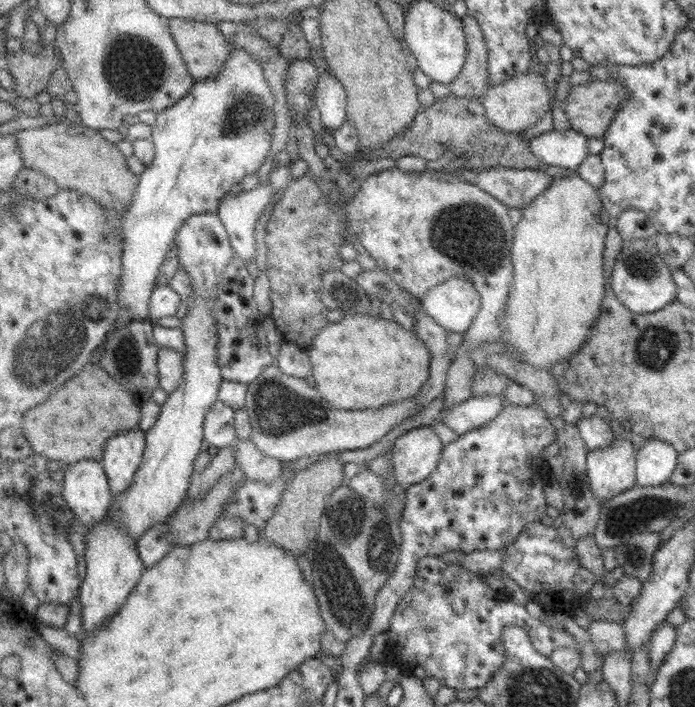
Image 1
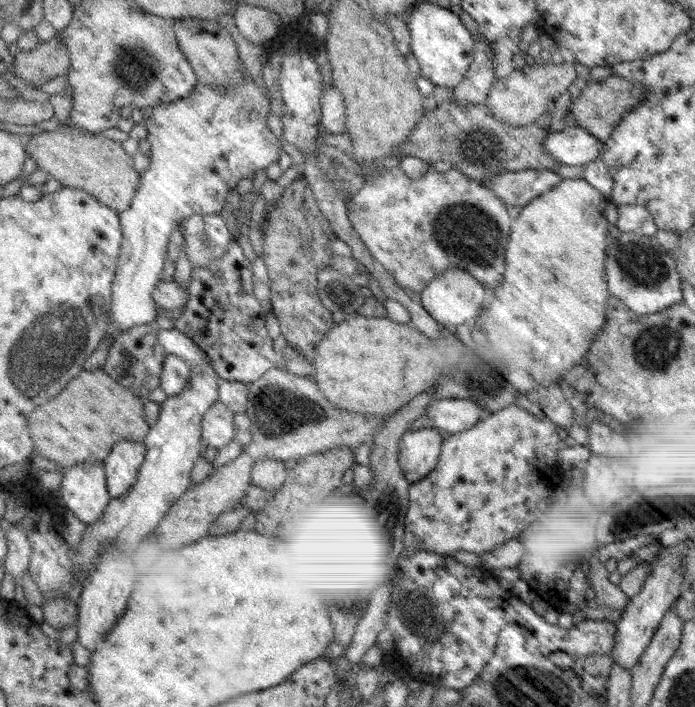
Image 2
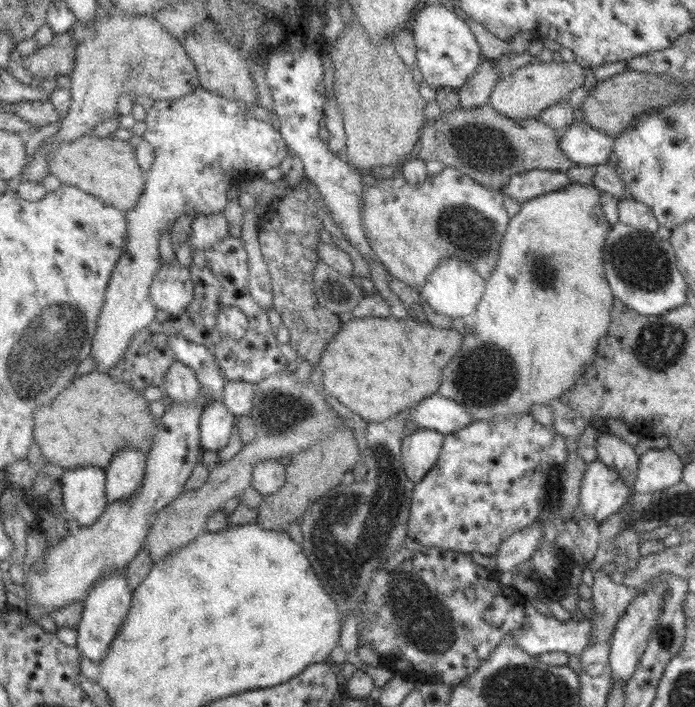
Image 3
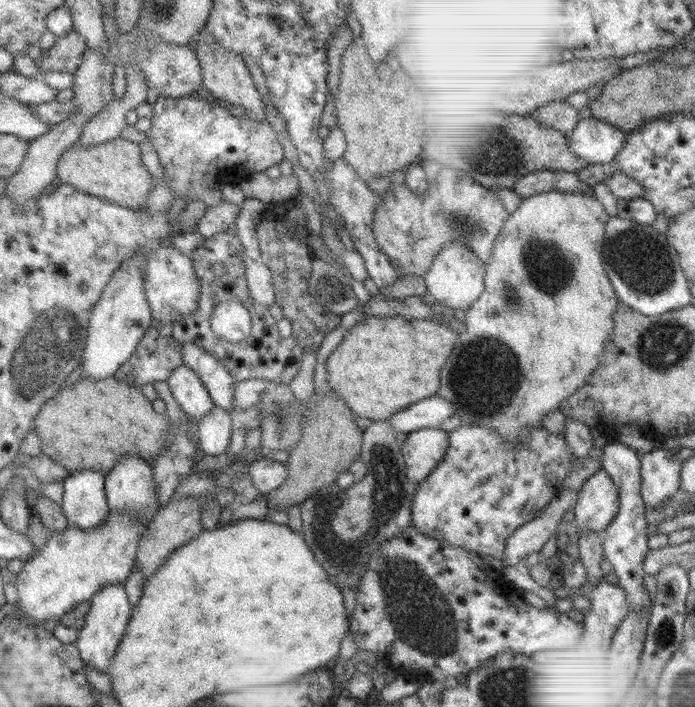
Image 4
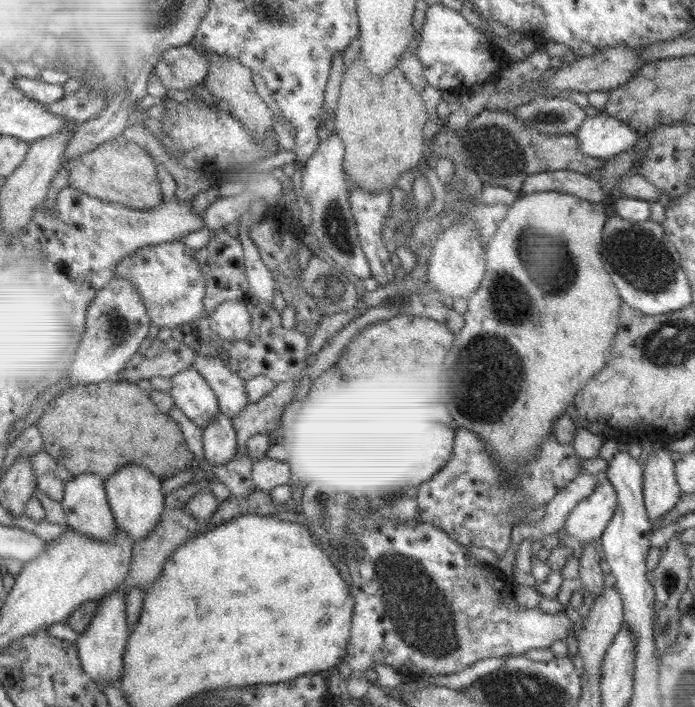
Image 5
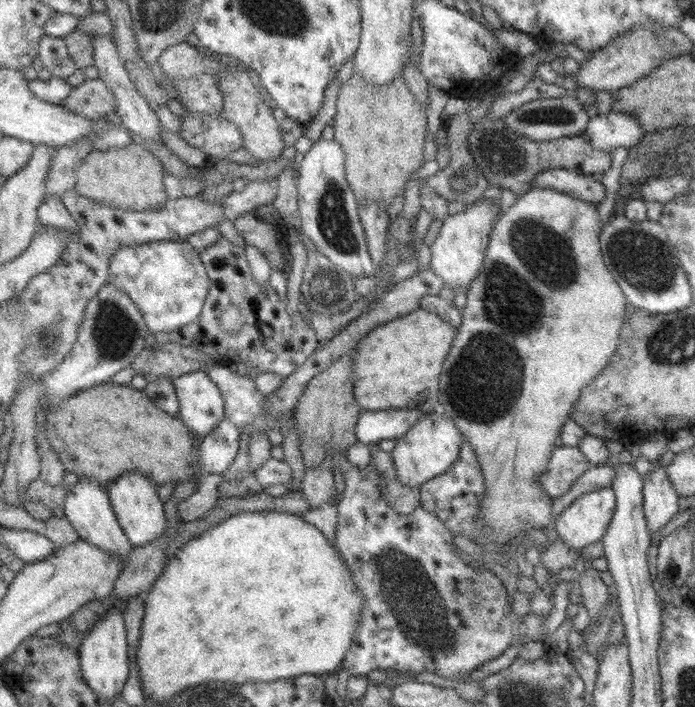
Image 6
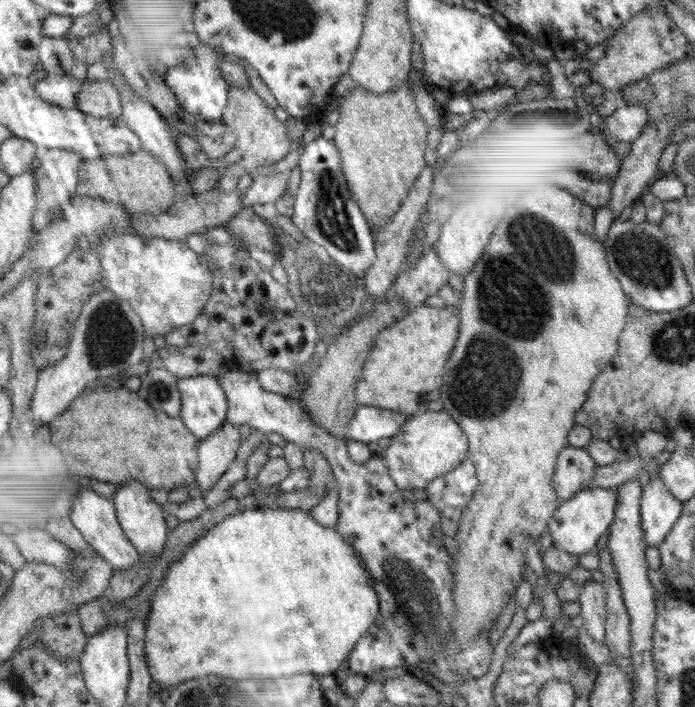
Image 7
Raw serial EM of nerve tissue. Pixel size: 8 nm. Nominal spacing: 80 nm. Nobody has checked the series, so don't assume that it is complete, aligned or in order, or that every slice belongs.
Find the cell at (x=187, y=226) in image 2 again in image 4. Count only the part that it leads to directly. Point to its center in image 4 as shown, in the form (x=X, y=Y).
(x=217, y=220)

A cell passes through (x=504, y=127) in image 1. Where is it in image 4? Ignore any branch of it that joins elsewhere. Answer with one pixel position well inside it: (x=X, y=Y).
(x=518, y=94)

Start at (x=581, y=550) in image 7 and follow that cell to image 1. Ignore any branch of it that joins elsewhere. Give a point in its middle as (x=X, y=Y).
(x=612, y=470)

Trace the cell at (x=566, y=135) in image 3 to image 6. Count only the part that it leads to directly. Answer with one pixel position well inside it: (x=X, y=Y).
(x=605, y=132)

